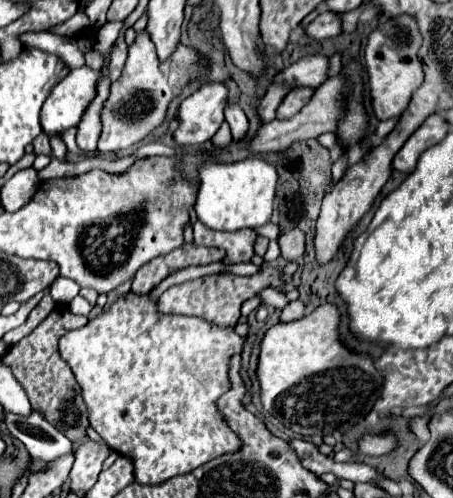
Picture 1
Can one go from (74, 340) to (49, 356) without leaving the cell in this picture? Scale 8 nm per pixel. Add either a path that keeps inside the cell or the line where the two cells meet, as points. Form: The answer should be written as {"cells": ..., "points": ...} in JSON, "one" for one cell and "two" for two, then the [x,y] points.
{"cells":"two","points":[[90,321],[85,327],[69,331],[59,341],[61,357],[69,363],[79,384],[81,397],[87,406],[90,425]]}

